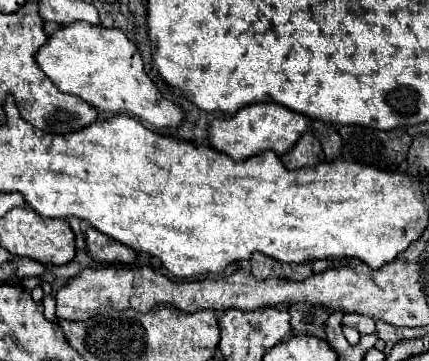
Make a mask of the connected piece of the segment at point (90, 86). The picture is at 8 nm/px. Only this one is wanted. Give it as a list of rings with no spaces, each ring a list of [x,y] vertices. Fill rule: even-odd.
[[[85,22],[63,26],[49,36],[35,58],[39,68],[61,92],[85,98],[97,110],[131,114],[157,128],[177,128],[185,118],[185,112],[175,102],[167,100],[145,74],[137,46],[119,28],[91,26]]]

